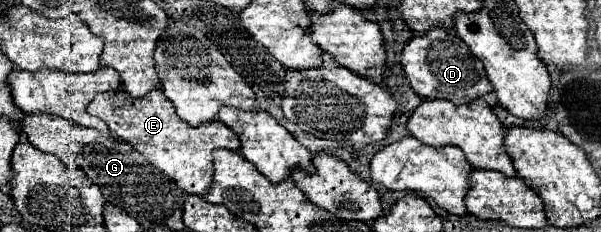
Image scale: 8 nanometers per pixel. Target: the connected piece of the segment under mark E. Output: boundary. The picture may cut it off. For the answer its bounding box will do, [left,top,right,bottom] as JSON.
[90,89,240,195]

